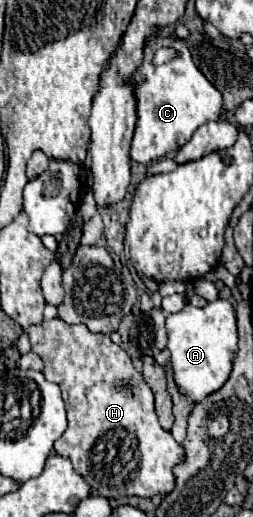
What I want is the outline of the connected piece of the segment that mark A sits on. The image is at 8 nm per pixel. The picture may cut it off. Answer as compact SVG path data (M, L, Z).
M217 299L205 307L193 307L187 303L179 313L167 315L167 335L173 379L181 395L193 403L201 403L207 395L219 391L229 379L231 365L237 355L235 307L225 299Z

